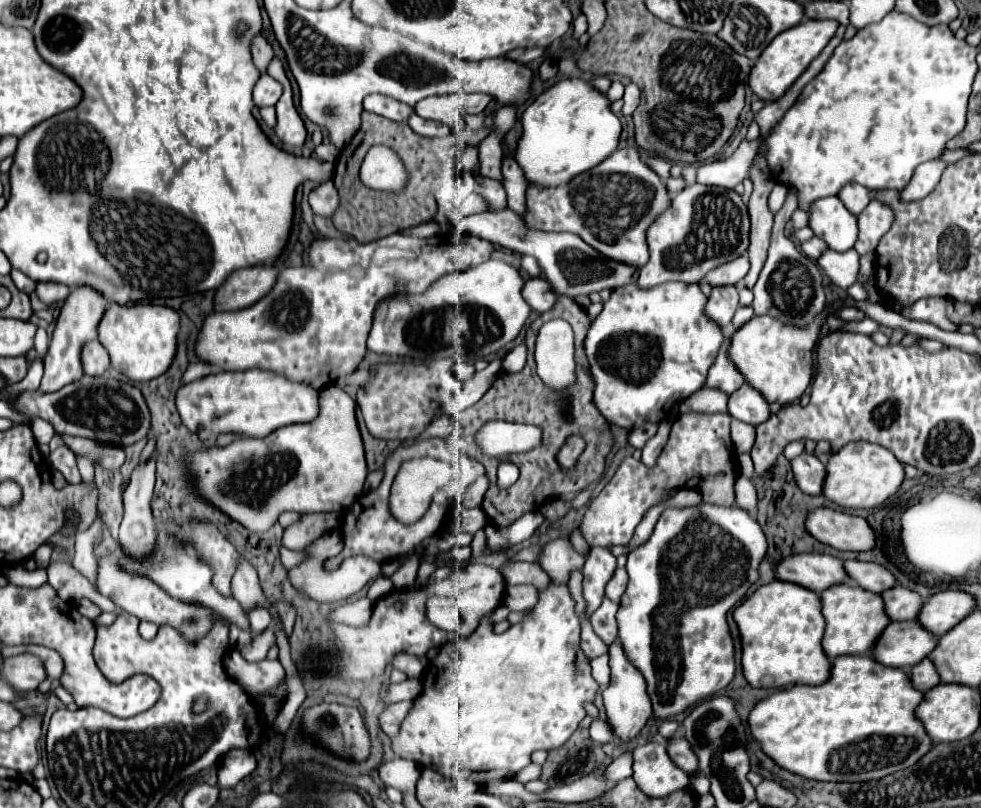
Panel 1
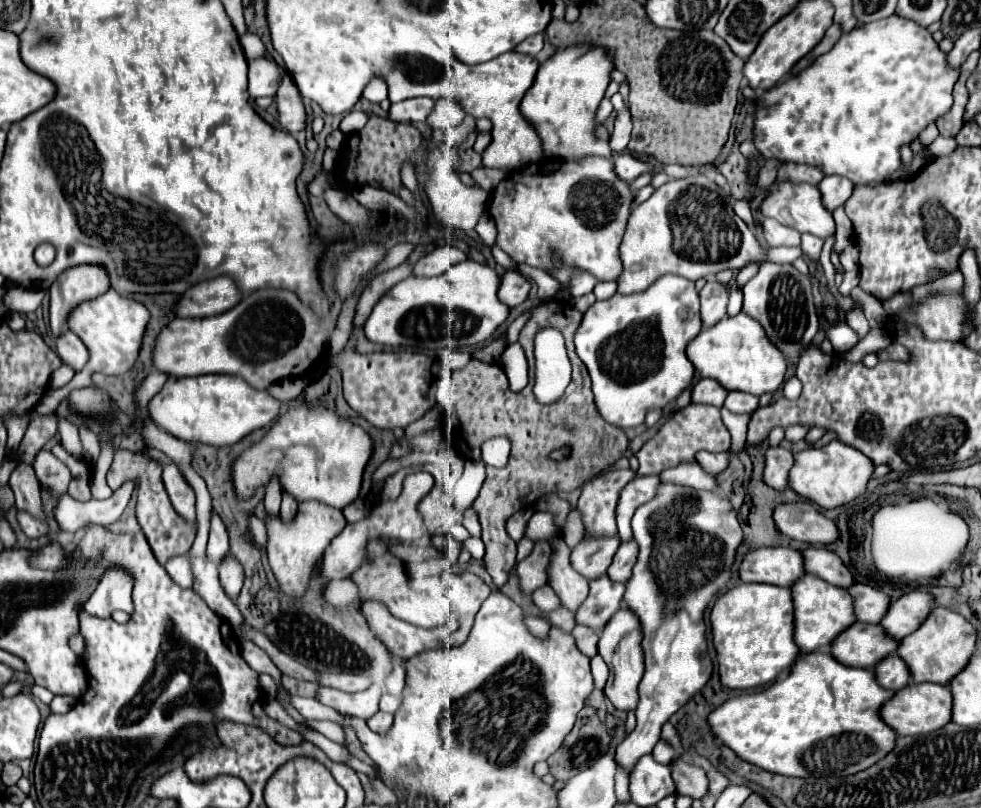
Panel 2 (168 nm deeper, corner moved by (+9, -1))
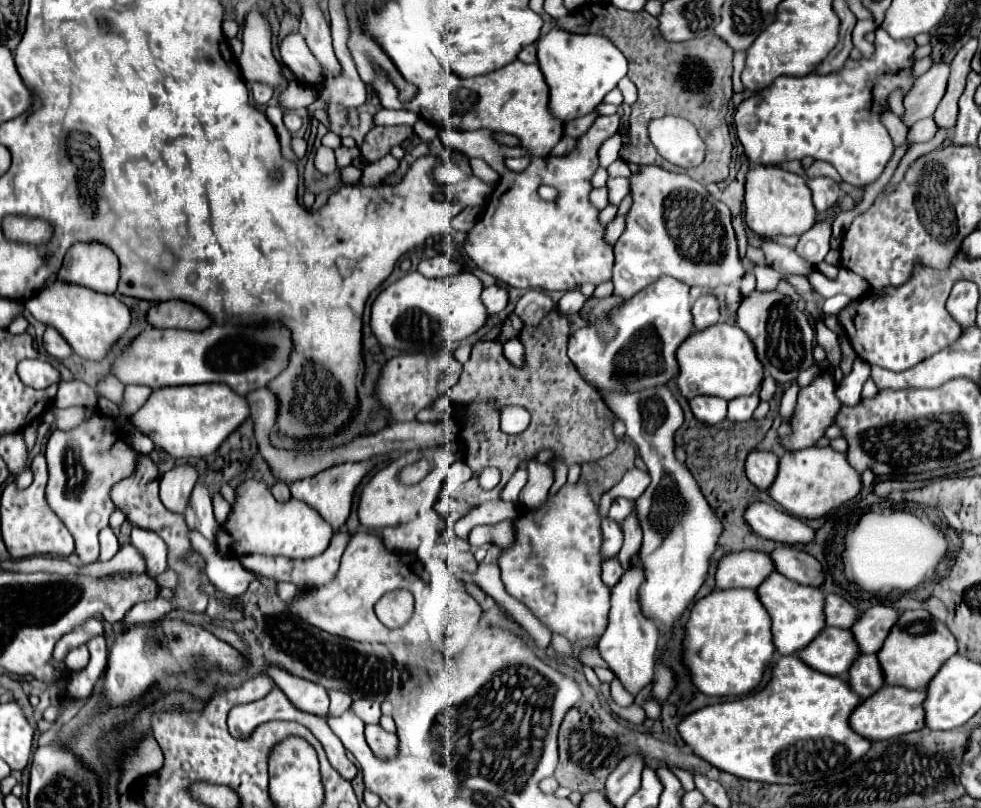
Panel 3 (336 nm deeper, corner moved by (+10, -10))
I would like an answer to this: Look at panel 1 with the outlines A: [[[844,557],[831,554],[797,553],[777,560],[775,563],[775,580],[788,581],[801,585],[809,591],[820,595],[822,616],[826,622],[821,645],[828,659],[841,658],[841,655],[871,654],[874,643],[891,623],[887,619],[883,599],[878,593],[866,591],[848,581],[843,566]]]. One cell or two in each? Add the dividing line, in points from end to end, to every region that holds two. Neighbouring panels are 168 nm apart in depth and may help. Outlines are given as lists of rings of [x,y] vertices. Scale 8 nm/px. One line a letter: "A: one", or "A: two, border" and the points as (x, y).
A: two, border (847, 581), (830, 585), (818, 593)

